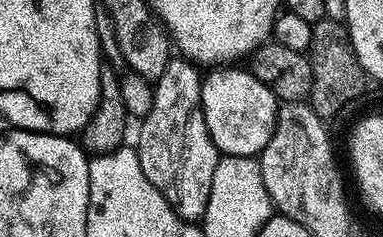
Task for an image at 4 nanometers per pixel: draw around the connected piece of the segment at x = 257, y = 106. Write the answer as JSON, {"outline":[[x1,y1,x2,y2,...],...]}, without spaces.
{"outline":[[221,65,202,78,201,109,211,141,221,155,260,156,272,137,279,101,273,90,247,69]]}

